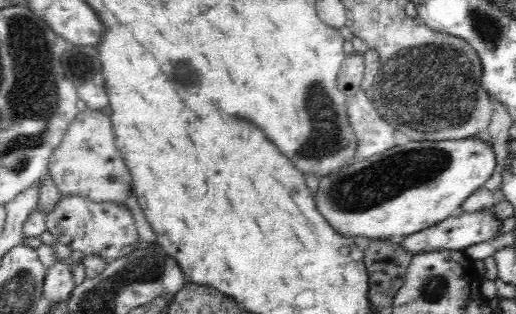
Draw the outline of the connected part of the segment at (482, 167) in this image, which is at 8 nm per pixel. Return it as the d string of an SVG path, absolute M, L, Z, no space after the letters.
M481 139L444 140L427 142L403 142L387 150L361 159L353 159L339 168L319 176L319 187L315 188L315 204L325 221L341 237L354 240L357 237L369 239L403 238L425 230L431 225L453 217L464 200L489 180L495 168L495 153L491 145Z

